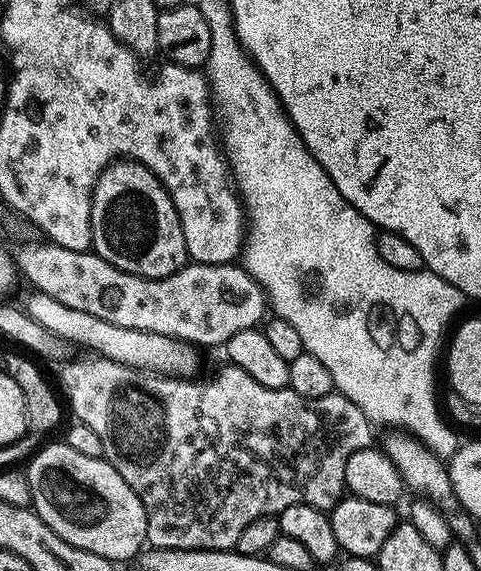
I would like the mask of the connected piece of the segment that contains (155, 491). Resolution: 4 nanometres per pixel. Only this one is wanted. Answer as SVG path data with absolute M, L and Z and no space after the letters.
M92 359L96 361L74 361L69 360L67 364L63 366L65 368L60 373L60 385L64 388L64 393L68 396L66 399L67 408L72 408L72 413L77 422L86 427L92 428L98 435L98 439L102 439L102 447L104 448L104 460L114 466L118 471L118 475L122 475L122 479L126 479L126 483L130 483L130 487L134 491L134 495L138 495L138 499L142 499L142 507L146 511L146 519L148 520L148 539L147 544L153 549L215 549L217 551L232 551L235 550L238 543L238 535L242 535L242 531L246 531L246 527L250 527L250 523L254 523L256 519L262 519L263 517L276 517L282 511L286 511L286 507L295 505L297 503L301 505L309 505L310 507L318 507L325 511L331 511L336 508L337 503L345 496L346 490L344 487L344 476L346 475L346 459L350 459L350 455L354 455L354 451L359 449L367 449L373 444L372 431L368 423L367 417L360 409L361 406L355 401L351 401L349 397L344 396L339 391L333 391L325 395L325 397L319 397L318 399L310 399L309 397L303 397L294 392L290 388L286 389L271 389L270 387L262 387L260 383L254 379L250 379L250 375L246 375L246 371L242 371L238 366L228 363L225 364L225 369L221 373L217 381L210 381L206 385L195 385L195 380L192 379L167 379L159 375L144 375L141 376L140 385L136 385L136 377L138 377L137 370L125 369L123 365L116 365L113 361L105 361L100 359Z

